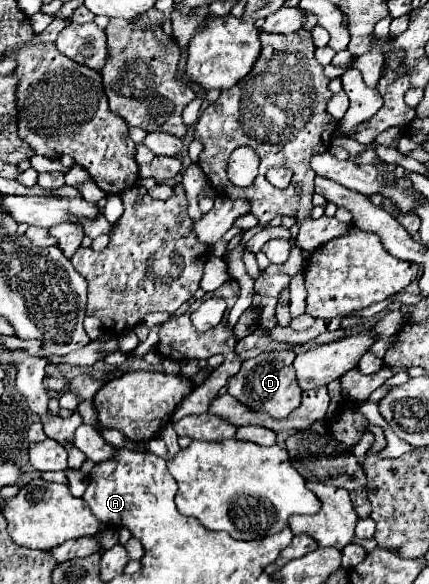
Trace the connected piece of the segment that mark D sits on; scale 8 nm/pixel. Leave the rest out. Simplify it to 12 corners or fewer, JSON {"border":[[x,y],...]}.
{"border":[[293,350],[243,362],[227,392],[285,418],[301,404]]}

